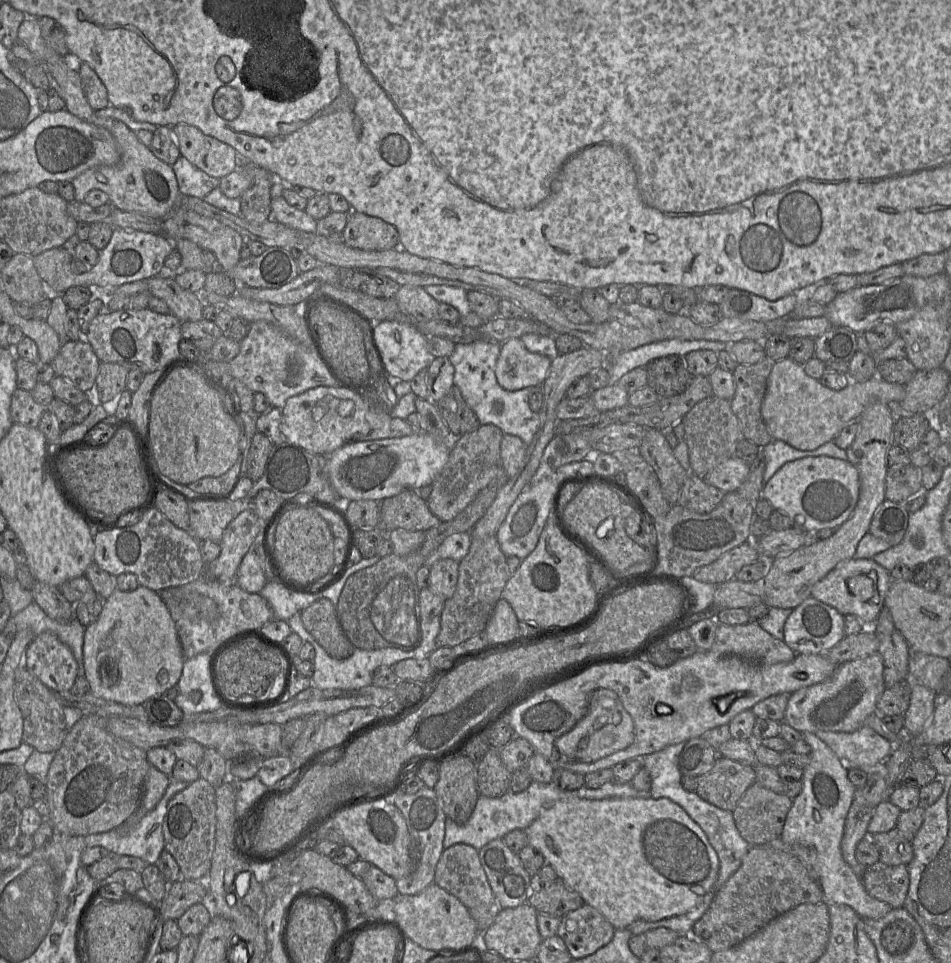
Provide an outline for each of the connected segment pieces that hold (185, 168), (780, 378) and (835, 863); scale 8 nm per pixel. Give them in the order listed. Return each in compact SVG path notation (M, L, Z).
M181 155L171 167L183 196L203 199L219 186L220 179L206 174Z
M786 358L776 362L769 374L761 413L773 439L784 441L798 450L809 451L833 441L846 425L857 421L870 404L900 403L904 398L904 385L878 377L861 383L850 382L839 391L832 390L808 376L803 365Z
M810 732L802 733L812 751L810 763L803 769L803 788L793 799L780 839L788 844L812 846L817 851L817 859L813 865L822 893L823 902L847 905L862 919L878 919L886 915L892 907L871 897L862 879L851 869L842 856L841 841L844 836L845 822L855 797L856 787L848 778L848 768L829 746Z

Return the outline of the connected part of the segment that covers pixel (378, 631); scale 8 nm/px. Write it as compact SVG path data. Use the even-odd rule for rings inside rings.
M503 469L489 485L462 512L450 521L426 530L426 537L414 552L400 556L391 553L374 565L350 575L345 582L337 603L337 617L341 627L355 648L376 650L387 647L410 651L421 642L420 629L420 588L416 572L423 564L431 562L431 554L449 536L460 532L470 532L485 514L497 496L499 489L509 478Z

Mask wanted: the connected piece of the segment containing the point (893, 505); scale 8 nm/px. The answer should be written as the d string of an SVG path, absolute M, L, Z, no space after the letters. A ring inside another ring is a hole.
M885 500L872 518L869 533L896 546L907 531L909 515L902 504Z

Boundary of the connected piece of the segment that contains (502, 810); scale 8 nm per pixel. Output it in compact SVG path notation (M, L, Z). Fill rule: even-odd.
M532 781L530 786L519 793L508 791L500 797L486 797L479 795L475 809L464 824L457 824L446 817L445 835L443 840L444 849L450 846L463 843L480 850L483 846L496 839L503 839L504 836L515 829L525 830L540 814L540 812L559 801L569 799L600 800L608 798L651 798L648 792L636 790L631 783L615 784L608 782L600 788L592 789L585 785L577 790L562 791L553 783L541 783Z

